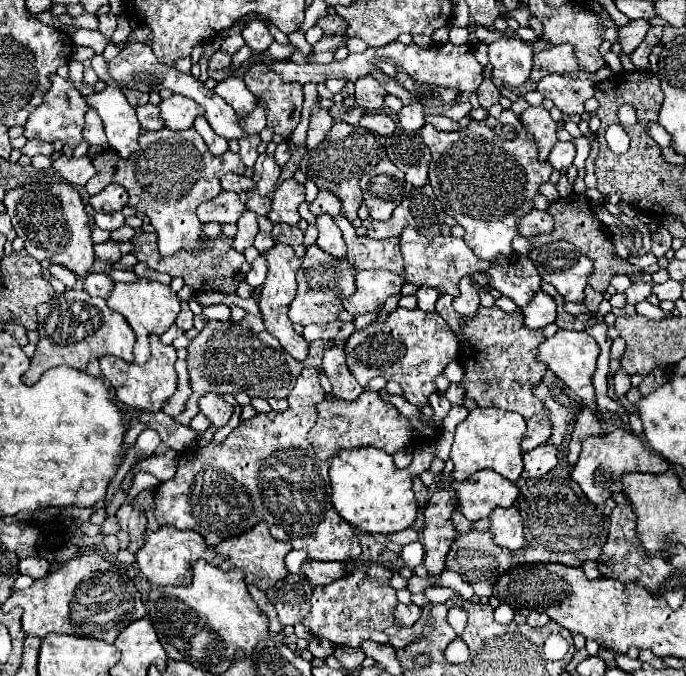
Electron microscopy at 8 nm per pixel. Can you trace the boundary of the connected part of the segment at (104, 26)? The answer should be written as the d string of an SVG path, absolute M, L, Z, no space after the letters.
M114 13L100 15L100 17L98 17L98 31L100 31L106 39L112 37L114 29L116 29L116 15L114 15Z

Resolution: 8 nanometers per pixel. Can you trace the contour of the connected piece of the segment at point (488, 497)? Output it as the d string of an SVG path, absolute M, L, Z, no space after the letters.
M478 471L460 483L448 479L448 485L458 493L460 513L470 521L488 517L496 507L512 507L520 495L518 485L496 471Z

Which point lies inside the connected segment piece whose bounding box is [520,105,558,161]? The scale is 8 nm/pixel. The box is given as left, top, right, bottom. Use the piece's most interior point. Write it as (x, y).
(537, 120)

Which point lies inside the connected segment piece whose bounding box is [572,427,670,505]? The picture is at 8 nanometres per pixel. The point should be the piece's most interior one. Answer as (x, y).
(603, 461)

